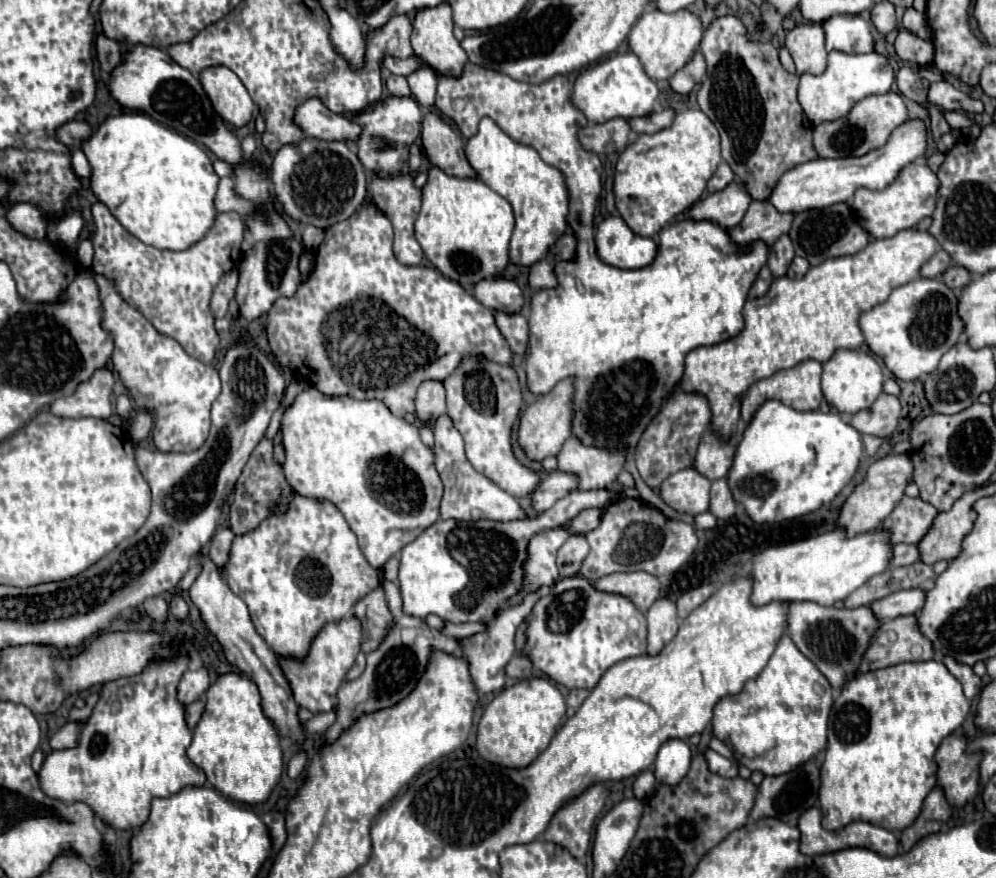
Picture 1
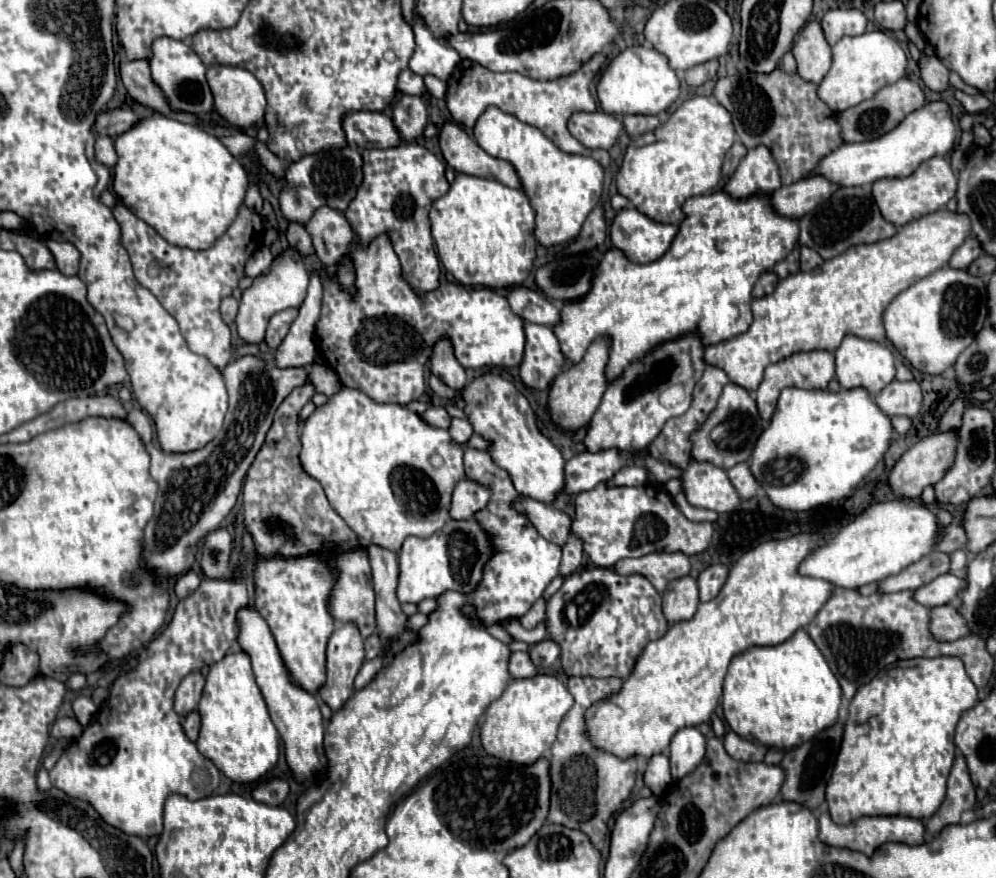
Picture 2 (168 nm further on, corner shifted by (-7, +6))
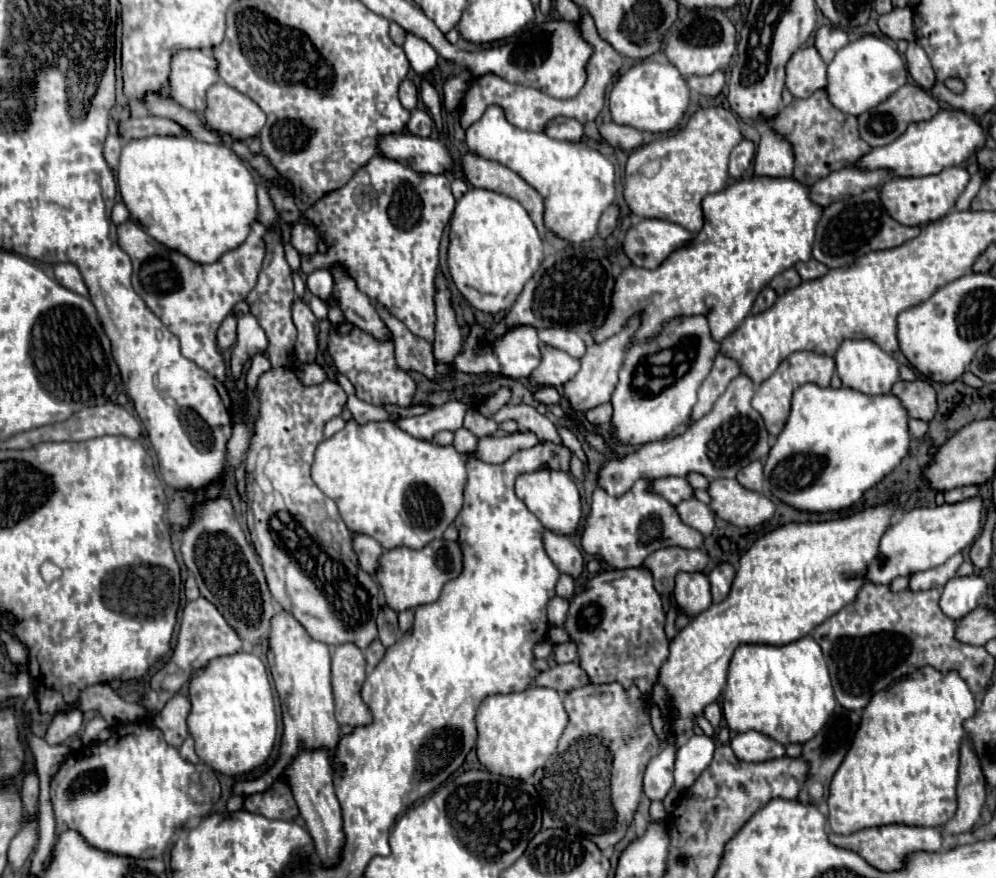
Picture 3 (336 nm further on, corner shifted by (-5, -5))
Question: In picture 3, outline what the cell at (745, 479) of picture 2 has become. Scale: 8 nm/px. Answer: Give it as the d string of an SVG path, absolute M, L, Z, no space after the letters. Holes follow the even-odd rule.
M753 462L753 464L745 466L741 472L737 472L737 482L747 490L759 492L763 486L763 464Z

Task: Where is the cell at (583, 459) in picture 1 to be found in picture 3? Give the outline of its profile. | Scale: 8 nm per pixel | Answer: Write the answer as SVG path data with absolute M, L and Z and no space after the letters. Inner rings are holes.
M705 316L677 318L663 326L663 332L649 344L635 344L625 356L619 382L611 394L611 438L617 444L645 444L665 440L679 424L683 424L697 402L697 390L711 372L719 352L719 342L711 338ZM673 348L673 358L665 366L651 362L653 354Z

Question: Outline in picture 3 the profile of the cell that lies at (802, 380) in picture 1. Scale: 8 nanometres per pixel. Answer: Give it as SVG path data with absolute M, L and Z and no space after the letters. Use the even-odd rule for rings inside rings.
M795 352L793 356L785 358L779 368L775 370L775 374L771 378L767 378L755 392L753 396L753 408L761 414L769 434L777 436L783 426L785 420L789 416L789 406L791 406L791 394L795 388L803 386L803 384L817 384L821 388L825 388L831 382L831 376L835 372L835 360L831 356L819 356L813 352Z

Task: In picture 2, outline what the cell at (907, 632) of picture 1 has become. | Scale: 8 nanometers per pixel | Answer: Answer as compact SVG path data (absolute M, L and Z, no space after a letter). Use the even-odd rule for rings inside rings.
M941 605L933 607L931 611L931 633L939 641L955 641L959 637L965 637L969 629L967 621L963 621L963 615L959 613L959 607Z

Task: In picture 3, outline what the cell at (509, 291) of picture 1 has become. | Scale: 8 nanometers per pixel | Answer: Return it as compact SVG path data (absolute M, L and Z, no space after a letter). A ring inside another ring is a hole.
M543 328L543 330L537 330L537 334L539 334L541 342L561 348L567 354L571 354L573 358L581 358L585 354L583 338L567 328Z

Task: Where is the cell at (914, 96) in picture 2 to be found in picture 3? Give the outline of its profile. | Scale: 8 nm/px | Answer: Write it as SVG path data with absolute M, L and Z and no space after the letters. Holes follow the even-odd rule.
M905 84L897 92L893 92L885 102L881 102L879 106L875 106L873 110L863 112L857 118L857 122L859 122L859 136L861 136L861 140L865 140L873 148L875 146L885 146L885 144L891 144L895 138L899 138L907 130L907 126L911 122L929 120L937 112L939 112L939 104L929 96L929 92L925 92L919 86Z

